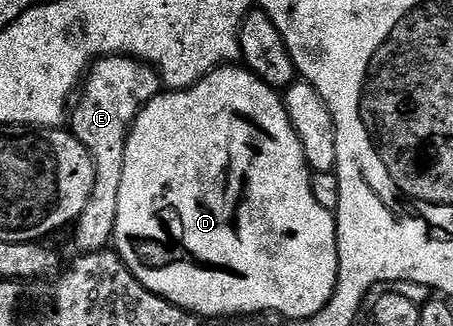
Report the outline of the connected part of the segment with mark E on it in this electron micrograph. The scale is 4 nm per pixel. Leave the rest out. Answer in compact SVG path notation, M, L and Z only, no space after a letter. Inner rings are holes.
M99 57L89 67L83 78L79 96L71 109L71 132L73 136L87 147L91 159L95 163L95 187L91 187L91 199L87 199L87 207L78 215L72 226L73 245L78 254L99 253L110 248L115 231L115 215L119 215L119 183L123 175L123 155L129 138L129 127L140 115L142 107L162 92L159 74L154 66L130 57Z

